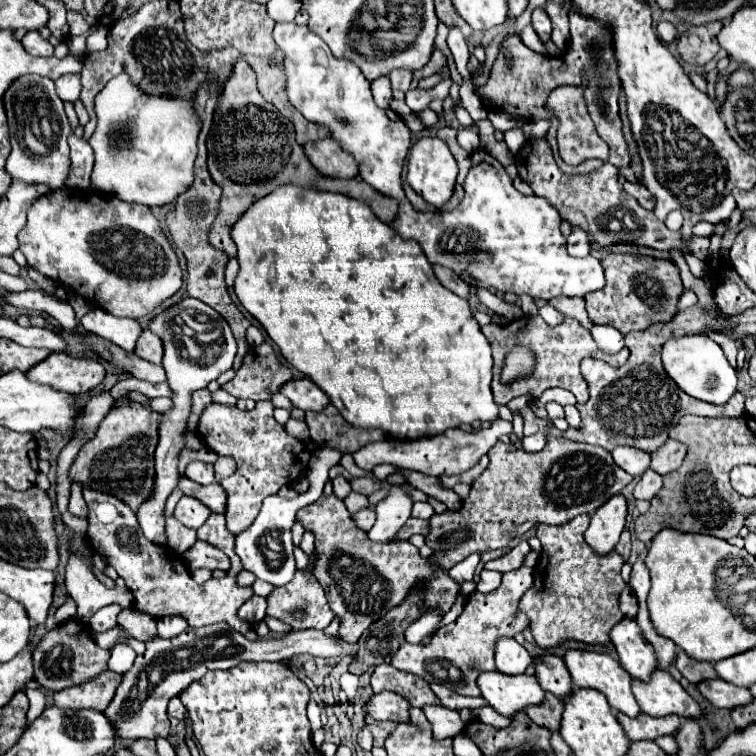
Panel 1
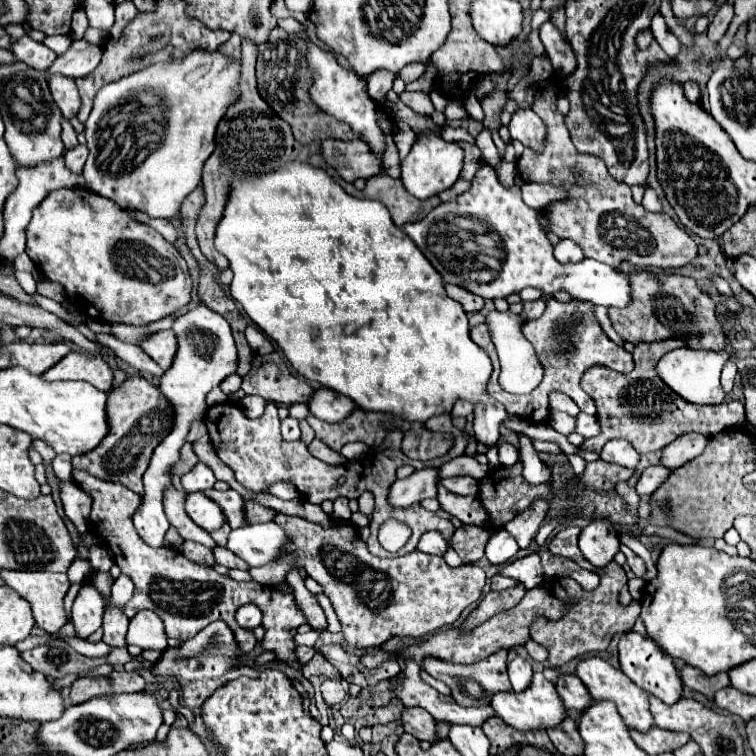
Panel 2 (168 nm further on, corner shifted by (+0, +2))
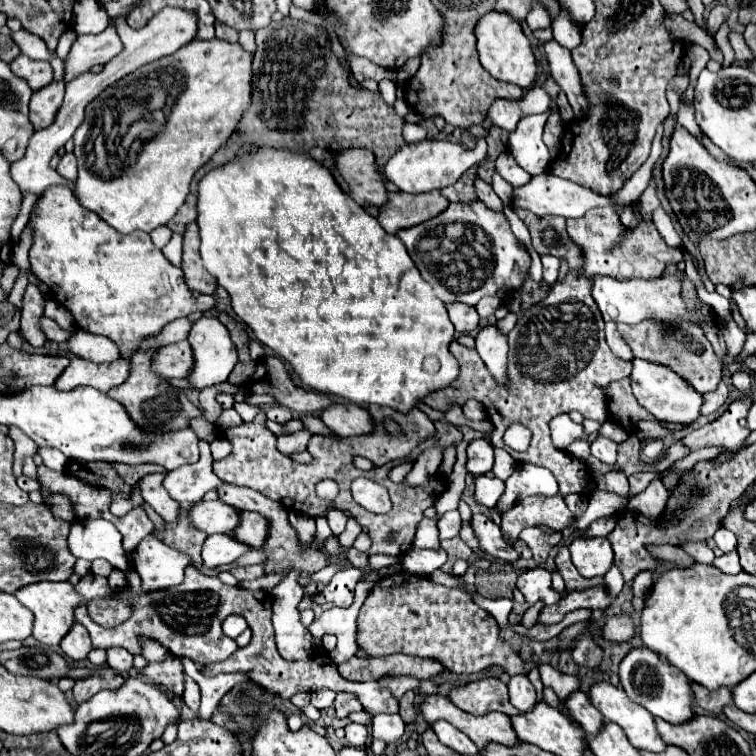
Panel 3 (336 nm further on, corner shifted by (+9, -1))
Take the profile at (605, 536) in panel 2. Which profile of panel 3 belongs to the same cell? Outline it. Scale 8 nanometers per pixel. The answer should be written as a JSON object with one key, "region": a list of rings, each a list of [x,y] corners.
{"region":[[[577,535],[571,545],[573,565],[583,577],[603,577],[613,565],[613,549],[607,537],[581,537]]]}

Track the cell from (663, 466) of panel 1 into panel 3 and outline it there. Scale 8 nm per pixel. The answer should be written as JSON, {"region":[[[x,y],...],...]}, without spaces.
{"region":[[[749,397],[735,399],[729,409],[715,421],[703,425],[701,429],[689,431],[681,443],[689,447],[689,451],[697,451],[703,447],[725,447],[725,449],[743,449],[745,441],[749,437],[747,425],[743,421],[747,419],[751,407]]]}

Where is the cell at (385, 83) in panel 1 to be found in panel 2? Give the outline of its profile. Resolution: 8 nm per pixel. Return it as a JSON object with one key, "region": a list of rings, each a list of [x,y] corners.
{"region":[[[376,70],[368,76],[368,92],[376,102],[384,102],[386,100],[386,92],[392,88],[392,80],[394,80],[394,72],[388,70]]]}

